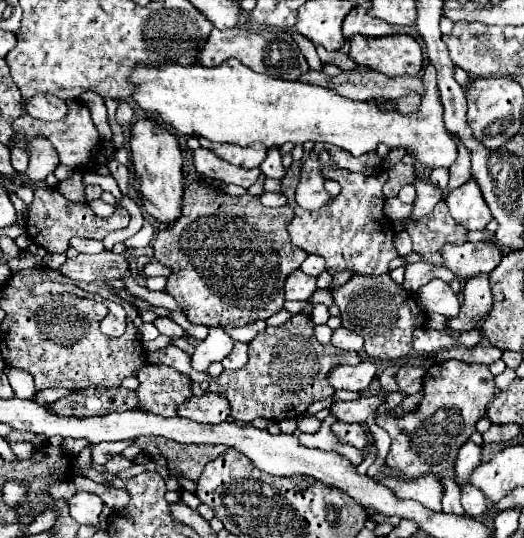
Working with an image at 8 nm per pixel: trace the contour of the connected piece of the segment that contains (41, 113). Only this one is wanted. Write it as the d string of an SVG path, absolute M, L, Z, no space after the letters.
M37 94L33 98L27 100L25 110L37 118L37 120L45 120L45 122L55 122L65 118L67 112L67 104L51 94Z

